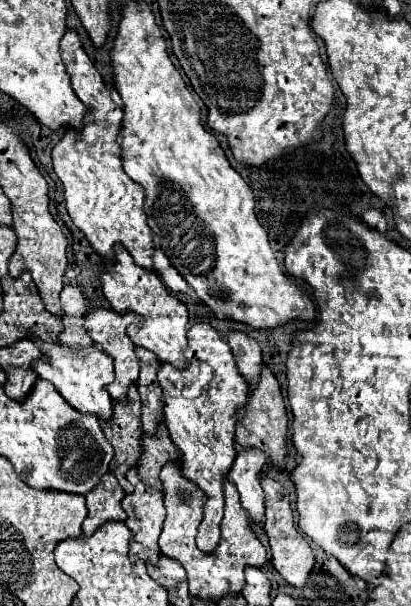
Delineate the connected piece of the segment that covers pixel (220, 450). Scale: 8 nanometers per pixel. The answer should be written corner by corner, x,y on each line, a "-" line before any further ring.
194,323
188,331
186,357
190,365
184,371
160,365
158,381
164,393
164,417
170,439
182,451
182,475
194,481
206,495
204,519
198,527
198,549
212,553
220,541
220,521
224,515
224,479
232,469
236,459
236,411
248,401
250,387
244,383
244,377
238,373
234,355
224,339
208,325

